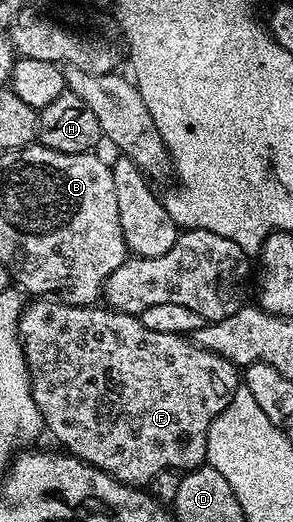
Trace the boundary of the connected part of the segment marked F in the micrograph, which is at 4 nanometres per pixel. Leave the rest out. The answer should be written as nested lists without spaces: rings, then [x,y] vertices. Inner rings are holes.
[[[42,296],[23,309],[18,318],[18,337],[22,340],[22,351],[26,357],[26,367],[30,373],[30,387],[32,388],[32,400],[36,400],[36,408],[42,417],[42,425],[59,442],[61,449],[67,454],[76,456],[89,466],[97,470],[108,472],[116,480],[120,480],[129,486],[145,487],[156,472],[165,470],[177,470],[185,472],[194,470],[197,466],[206,462],[206,449],[208,448],[208,432],[212,420],[228,408],[232,396],[240,388],[240,370],[233,362],[224,360],[211,350],[205,350],[203,346],[197,346],[189,337],[168,332],[152,332],[152,328],[144,328],[141,317],[125,314],[124,311],[107,308],[102,304],[88,306],[73,306],[61,300],[55,300],[50,296]]]

